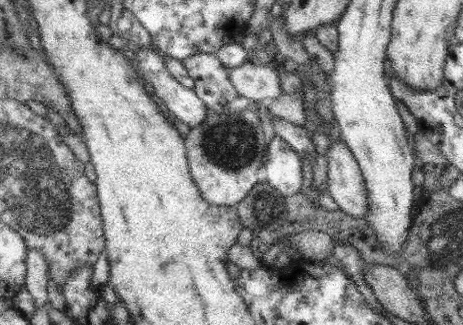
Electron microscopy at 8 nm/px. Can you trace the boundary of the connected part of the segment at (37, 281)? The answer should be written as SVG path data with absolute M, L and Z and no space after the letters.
M28 249L26 253L25 287L32 295L33 303L37 308L49 302L47 284L49 283L49 266L44 260L44 255L37 249Z

